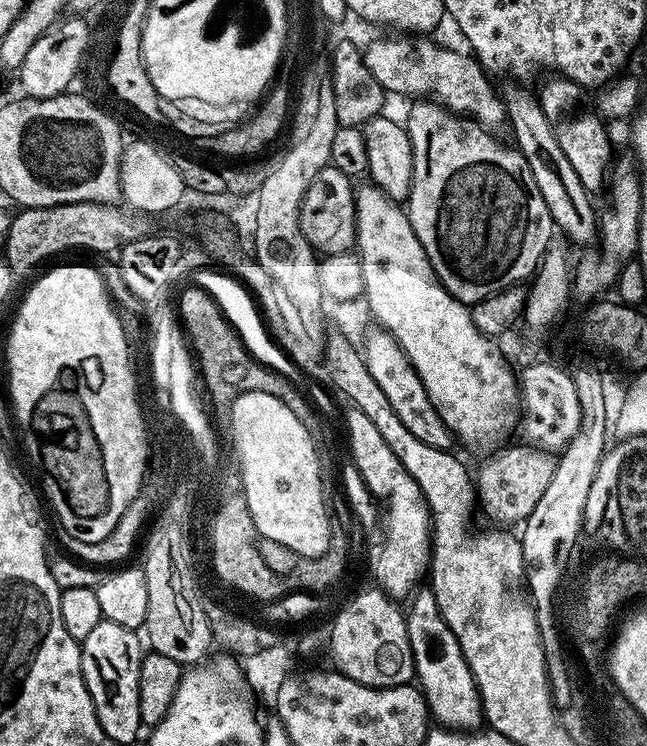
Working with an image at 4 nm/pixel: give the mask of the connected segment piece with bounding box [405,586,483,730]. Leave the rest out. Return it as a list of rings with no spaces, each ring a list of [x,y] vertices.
[[[419,587],[409,603],[411,604],[406,610],[405,620],[412,652],[413,673],[428,704],[431,717],[441,727],[453,730],[477,729],[483,721],[480,692],[469,670],[469,664],[461,654],[458,640],[440,616],[431,587]]]

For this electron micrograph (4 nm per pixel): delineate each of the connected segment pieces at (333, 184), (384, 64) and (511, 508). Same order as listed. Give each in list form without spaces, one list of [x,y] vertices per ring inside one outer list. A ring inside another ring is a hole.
[[[331,164],[320,170],[300,206],[299,228],[313,251],[321,255],[351,251],[356,239],[355,189],[351,177]]]
[[[392,34],[389,40],[376,40],[367,49],[363,49],[362,55],[366,64],[366,70],[374,74],[374,78],[384,87],[385,93],[396,96],[416,96],[412,98],[427,98],[429,101],[441,104],[449,112],[455,112],[458,116],[467,116],[475,120],[484,129],[493,134],[505,131],[509,123],[505,102],[501,93],[491,84],[489,73],[485,72],[475,55],[467,51],[455,52],[452,48],[443,48],[440,44],[428,40],[432,38],[421,38],[416,34]]]
[[[531,445],[512,446],[504,450],[499,449],[491,453],[474,472],[474,484],[479,498],[478,506],[496,524],[510,524],[506,522],[522,522],[534,510],[538,499],[549,484],[550,472],[547,455],[541,454]]]

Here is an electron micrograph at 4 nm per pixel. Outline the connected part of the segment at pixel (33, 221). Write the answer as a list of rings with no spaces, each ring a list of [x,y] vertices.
[[[59,204],[53,208],[26,208],[11,217],[6,250],[7,263],[13,269],[32,268],[55,252],[67,248],[89,248],[92,252],[112,252],[145,235],[144,224],[123,207],[111,204]]]

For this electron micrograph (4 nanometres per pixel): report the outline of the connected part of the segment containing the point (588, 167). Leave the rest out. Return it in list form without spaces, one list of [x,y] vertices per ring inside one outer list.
[[[552,74],[548,81],[538,91],[539,104],[545,112],[546,120],[554,132],[559,149],[566,154],[571,169],[578,174],[578,179],[589,194],[603,189],[610,165],[614,160],[612,144],[608,141],[608,132],[604,129],[605,121],[584,101],[585,89],[573,80],[568,80],[559,74]]]

